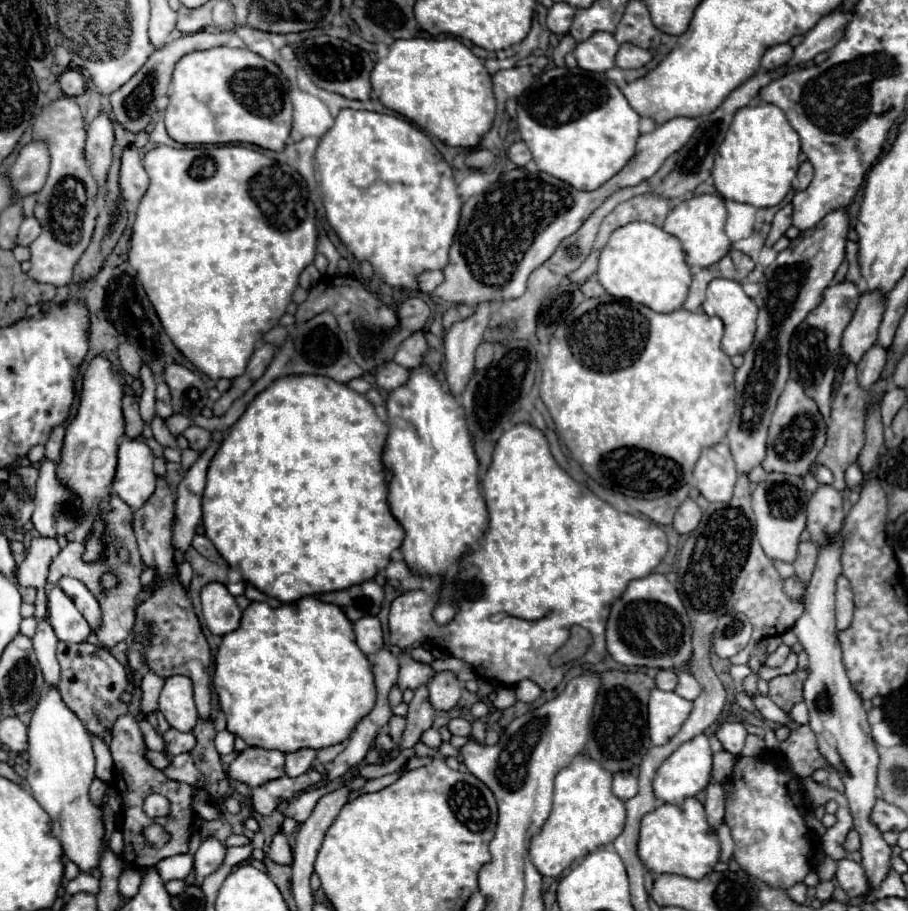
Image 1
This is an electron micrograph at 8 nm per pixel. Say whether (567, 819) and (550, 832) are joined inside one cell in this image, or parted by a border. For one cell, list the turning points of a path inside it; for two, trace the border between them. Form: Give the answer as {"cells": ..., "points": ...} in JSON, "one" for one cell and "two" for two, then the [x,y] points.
{"cells":"one","points":[[554,820]]}

